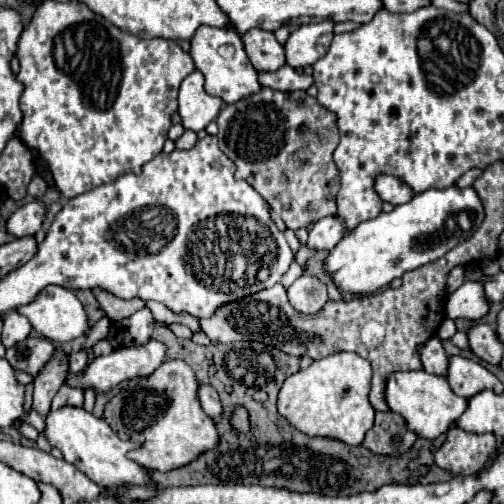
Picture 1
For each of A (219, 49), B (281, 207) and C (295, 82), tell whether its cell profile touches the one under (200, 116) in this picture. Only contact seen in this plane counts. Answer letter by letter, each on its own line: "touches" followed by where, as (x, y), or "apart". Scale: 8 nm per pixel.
A: touches (204, 88)
B: touches (218, 112)
C: apart

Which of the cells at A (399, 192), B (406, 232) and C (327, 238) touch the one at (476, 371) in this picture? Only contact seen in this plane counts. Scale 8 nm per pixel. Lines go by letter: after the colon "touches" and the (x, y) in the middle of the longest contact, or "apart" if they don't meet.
A: apart
B: apart
C: apart

